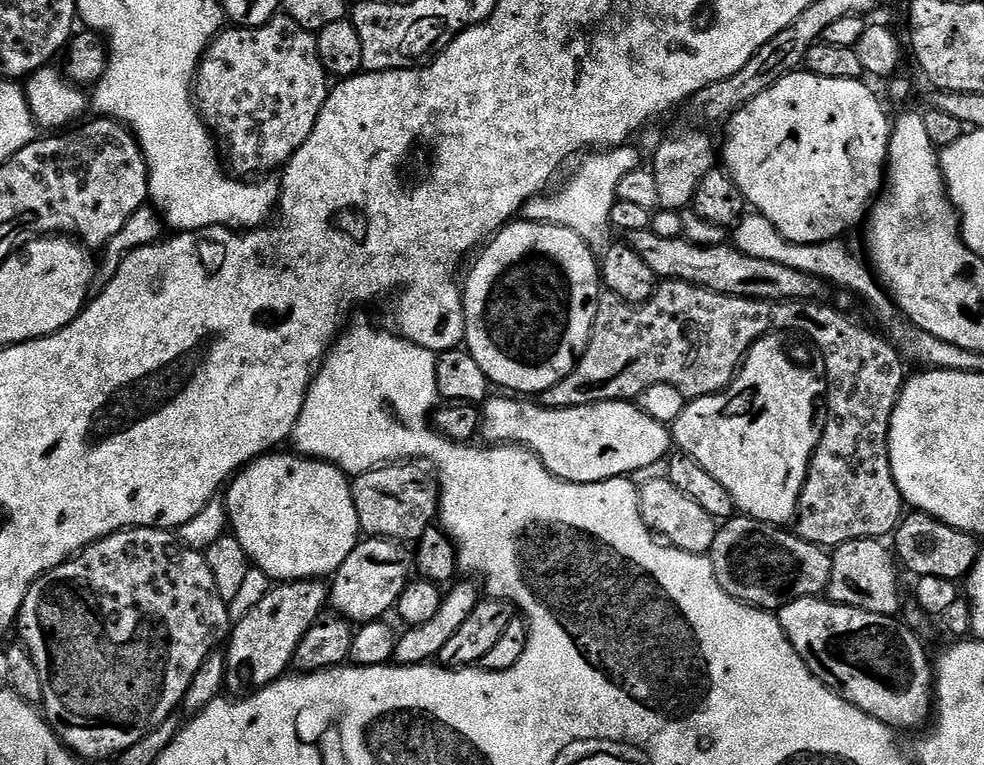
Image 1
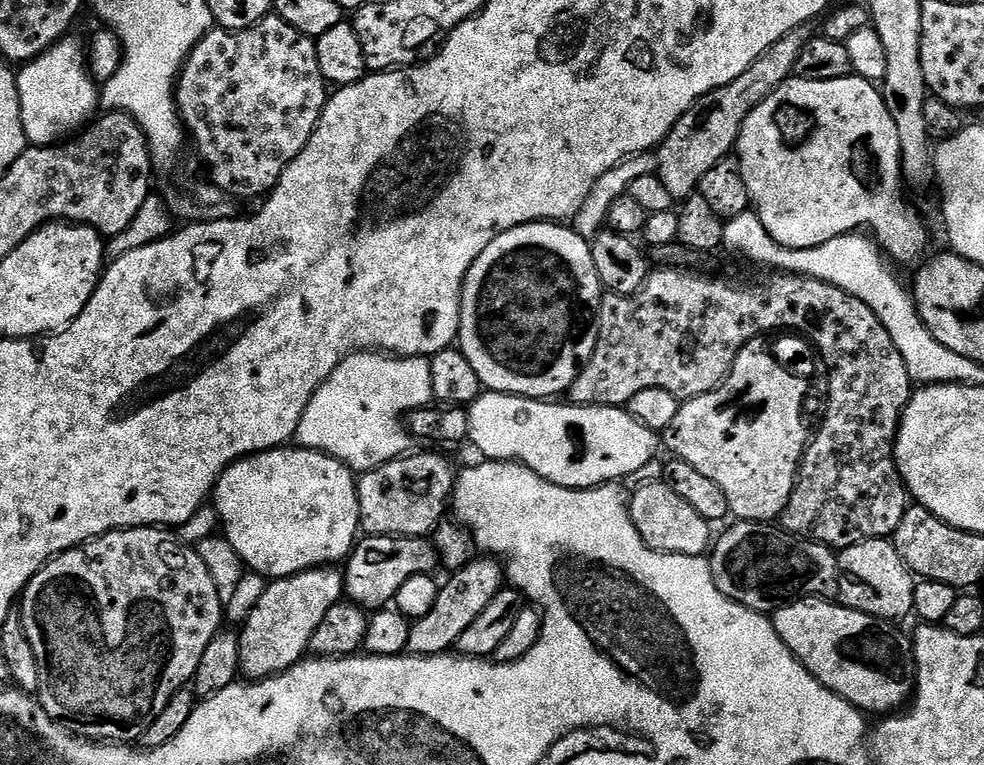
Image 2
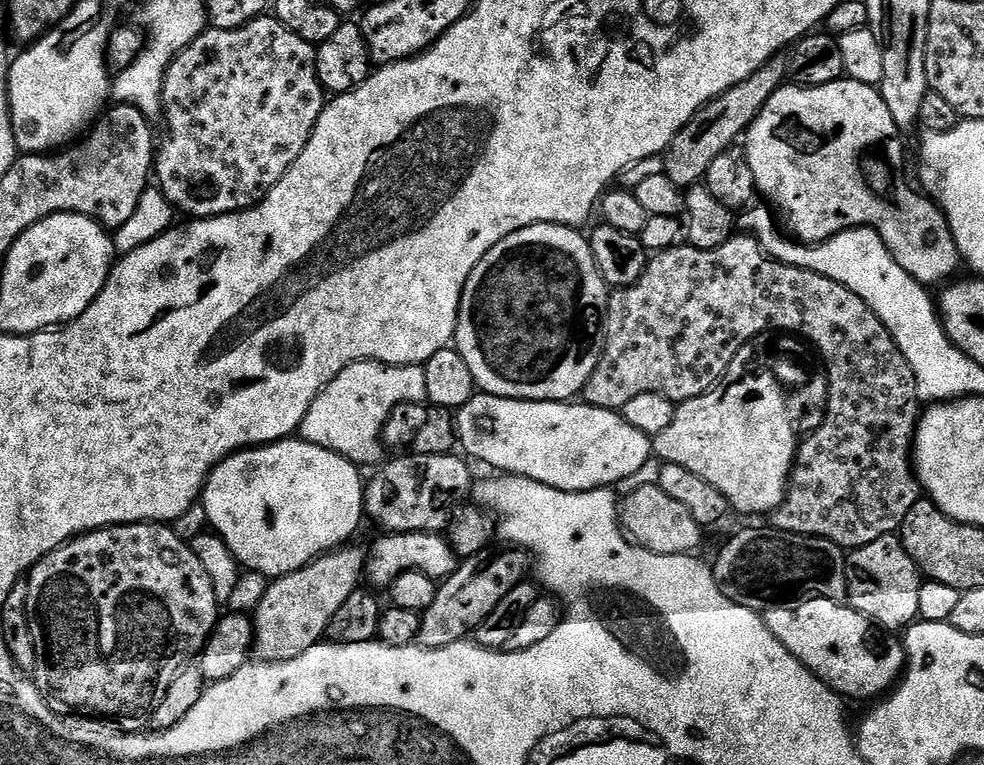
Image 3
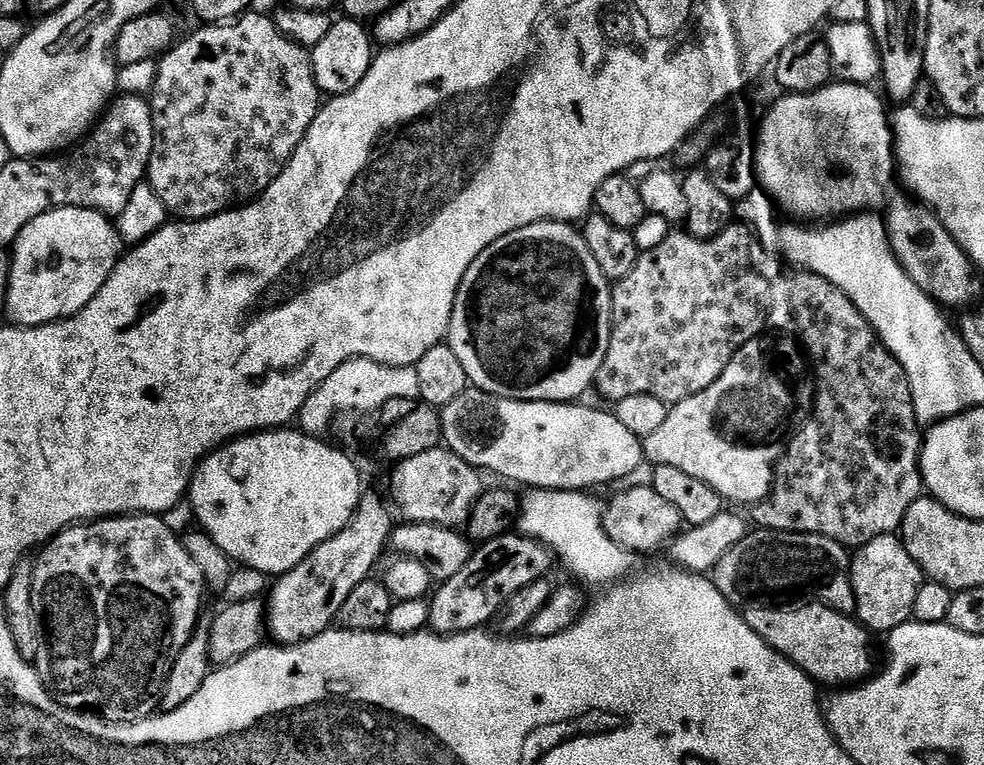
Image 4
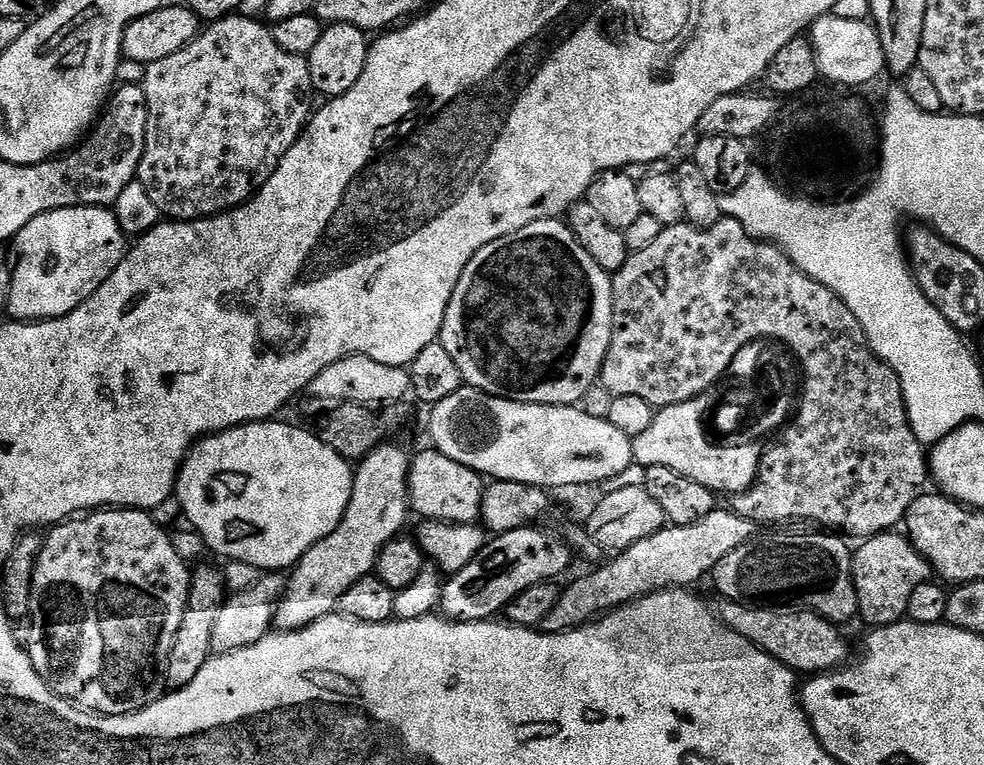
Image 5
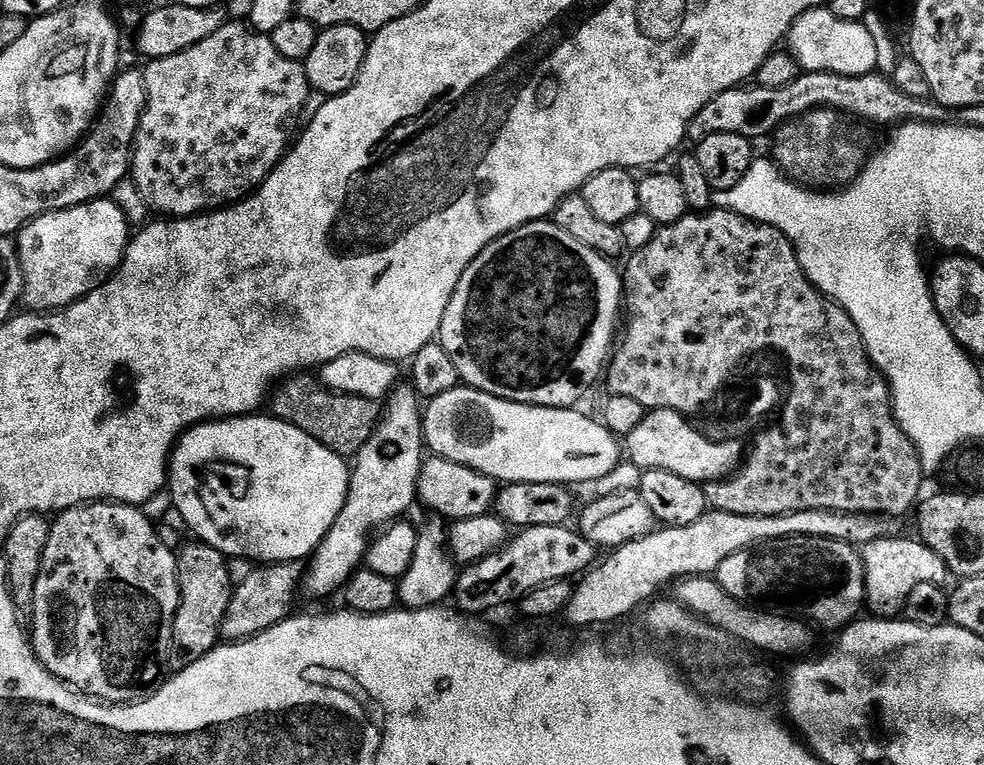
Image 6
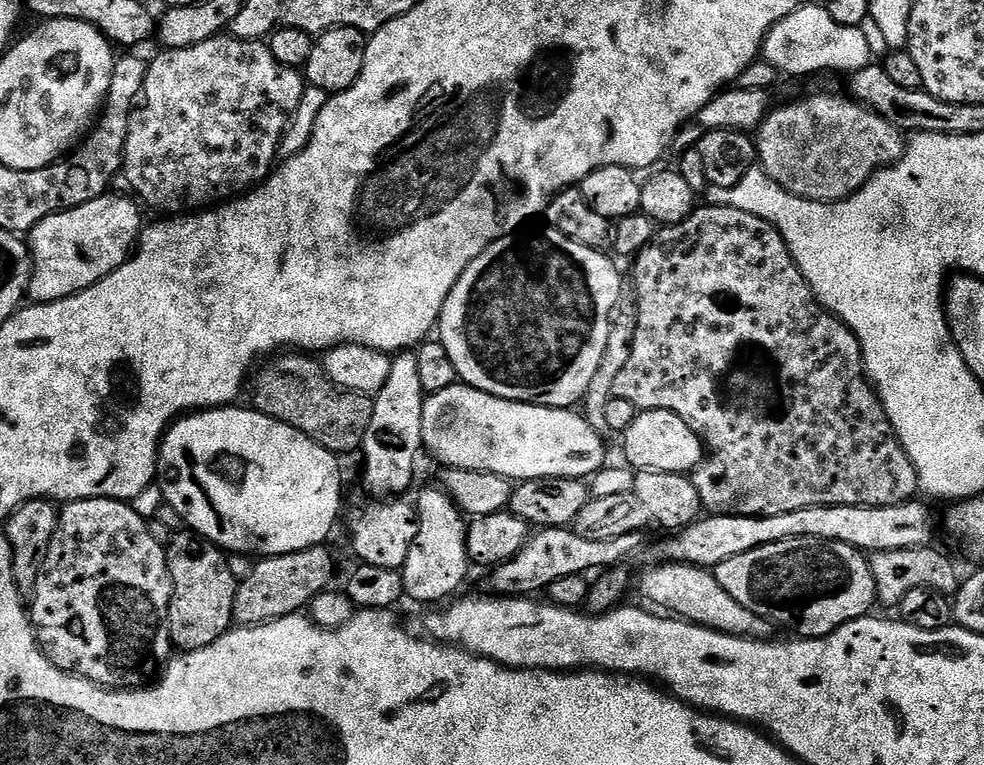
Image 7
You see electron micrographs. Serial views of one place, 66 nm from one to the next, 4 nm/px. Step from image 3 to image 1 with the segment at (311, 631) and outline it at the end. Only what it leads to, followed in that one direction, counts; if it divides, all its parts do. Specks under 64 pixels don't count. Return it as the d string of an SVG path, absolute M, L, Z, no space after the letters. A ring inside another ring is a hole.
M320 578L280 582L273 586L266 598L262 598L262 602L258 602L258 606L254 606L246 618L235 621L231 629L226 644L227 691L251 694L281 679L289 671L298 642L302 642L302 634L306 634L306 630L310 630L310 626L320 619L328 603L329 585Z

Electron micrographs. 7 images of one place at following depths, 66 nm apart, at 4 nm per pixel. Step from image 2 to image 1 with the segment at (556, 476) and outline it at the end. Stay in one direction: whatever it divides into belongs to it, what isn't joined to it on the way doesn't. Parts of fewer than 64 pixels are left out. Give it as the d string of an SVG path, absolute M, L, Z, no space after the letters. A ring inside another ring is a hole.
M500 394L497 400L489 399L482 408L482 436L496 446L509 443L528 449L543 462L546 470L554 473L559 480L569 480L572 484L593 484L627 477L636 470L665 459L669 455L668 447L671 449L674 444L669 425L650 418L635 403L626 400L577 408L545 408L528 400L531 399L513 398L508 394Z

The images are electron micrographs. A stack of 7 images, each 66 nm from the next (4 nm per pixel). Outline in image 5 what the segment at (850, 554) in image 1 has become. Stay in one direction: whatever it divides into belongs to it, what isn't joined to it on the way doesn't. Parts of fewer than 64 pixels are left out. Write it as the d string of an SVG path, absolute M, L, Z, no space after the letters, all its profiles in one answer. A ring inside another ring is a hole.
M893 530L877 536L867 537L864 544L852 553L852 573L854 574L854 590L858 594L858 616L872 628L885 628L891 624L899 624L908 615L910 594L918 590L918 586L929 583L933 570L918 554L918 550L907 535Z

